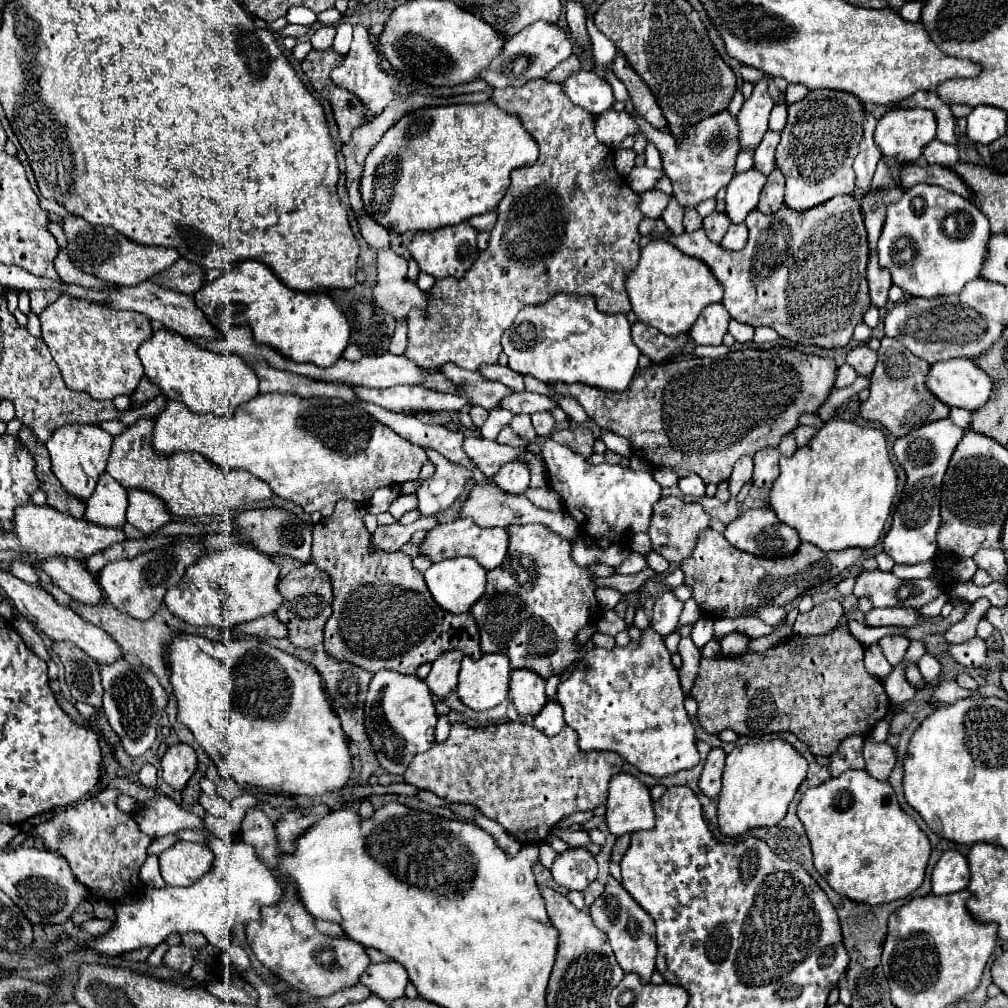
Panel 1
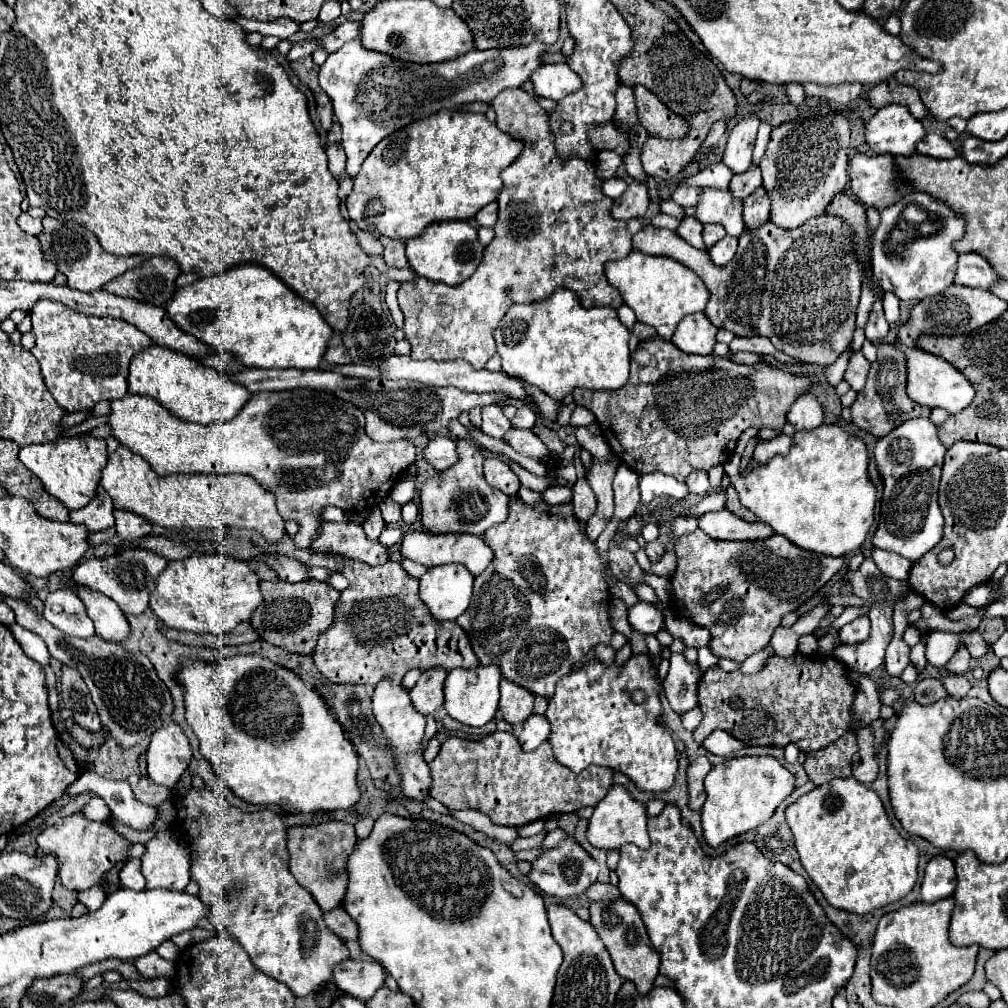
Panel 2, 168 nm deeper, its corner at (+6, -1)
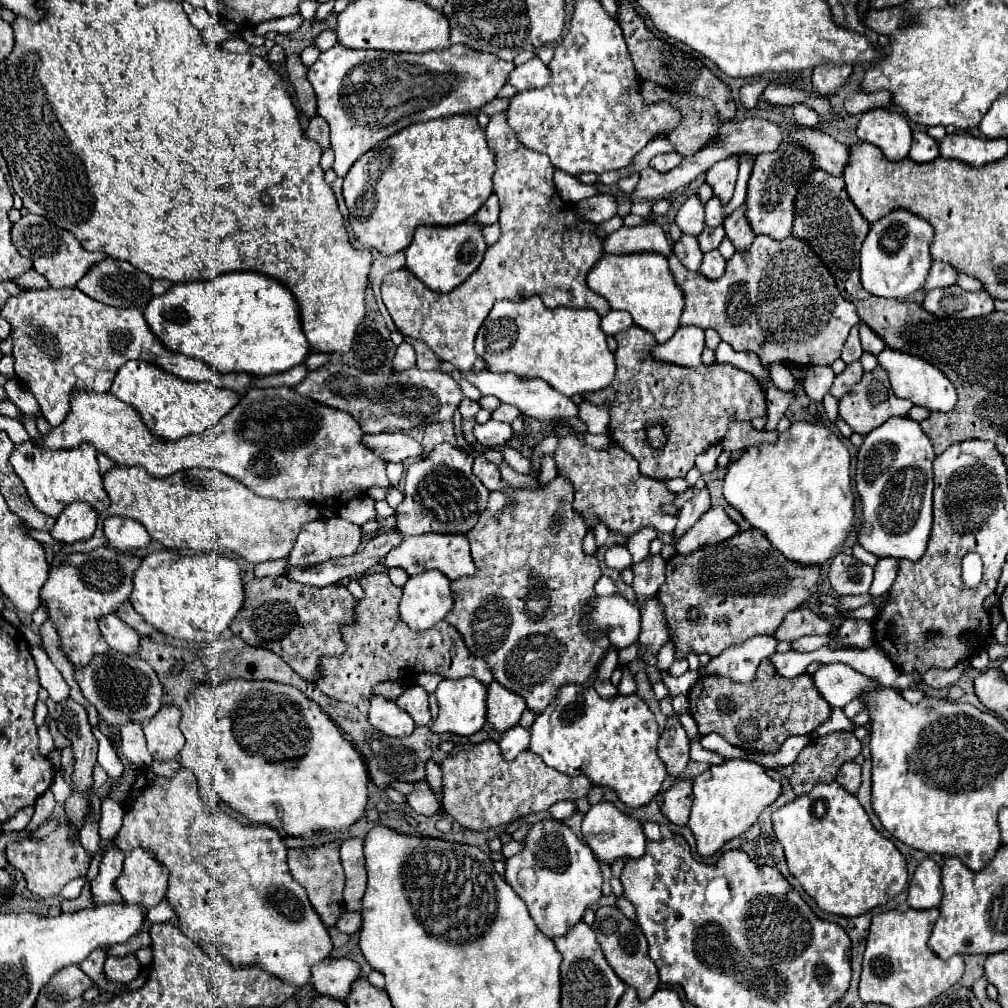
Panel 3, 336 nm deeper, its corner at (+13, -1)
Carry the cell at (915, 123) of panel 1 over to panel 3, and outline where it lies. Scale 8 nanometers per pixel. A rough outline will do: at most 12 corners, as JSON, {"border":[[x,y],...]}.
{"border":[[888,108],[862,114],[862,142],[878,146],[892,162],[910,152],[906,118]]}

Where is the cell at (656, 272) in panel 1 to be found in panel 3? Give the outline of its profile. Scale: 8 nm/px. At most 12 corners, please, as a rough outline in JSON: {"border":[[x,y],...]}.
{"border":[[656,252],[604,254],[590,290],[666,342],[684,296]]}

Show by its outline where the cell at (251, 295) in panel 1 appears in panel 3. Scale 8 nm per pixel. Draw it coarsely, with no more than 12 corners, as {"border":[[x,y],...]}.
{"border":[[258,272],[172,284],[144,318],[218,374],[308,356],[298,306]]}

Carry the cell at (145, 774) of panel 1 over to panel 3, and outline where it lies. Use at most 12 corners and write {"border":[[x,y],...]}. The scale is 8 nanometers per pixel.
{"border":[[104,798],[100,818],[100,844],[114,840],[122,826],[124,808]]}

